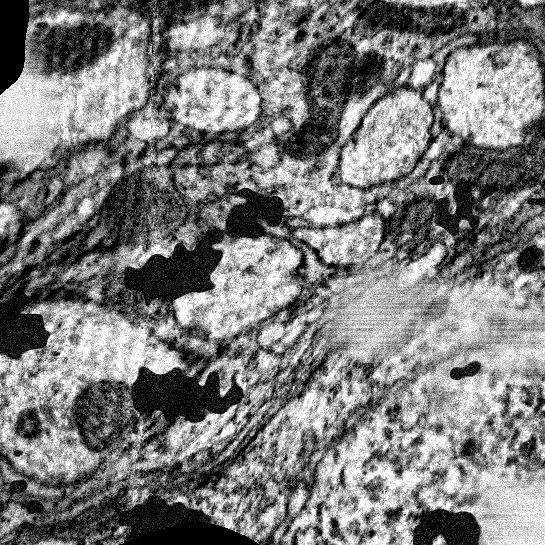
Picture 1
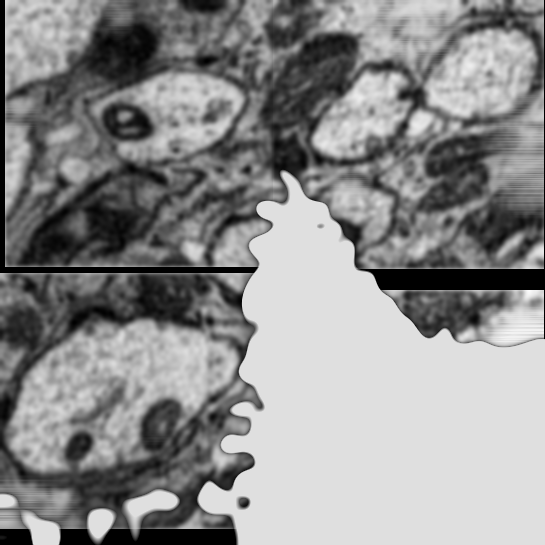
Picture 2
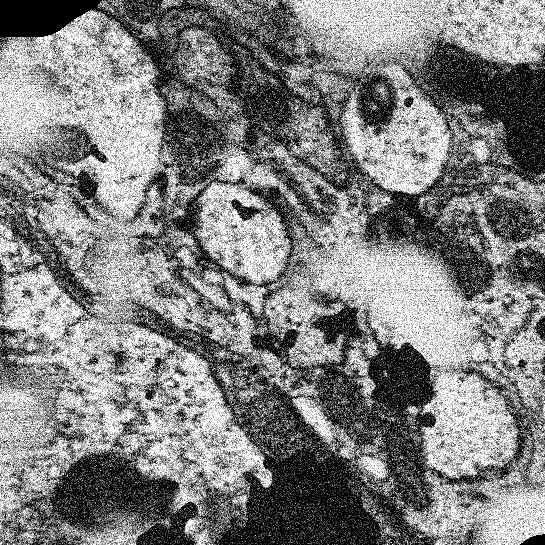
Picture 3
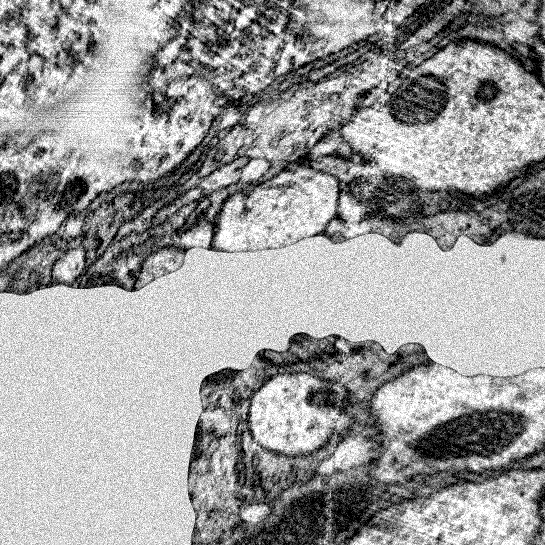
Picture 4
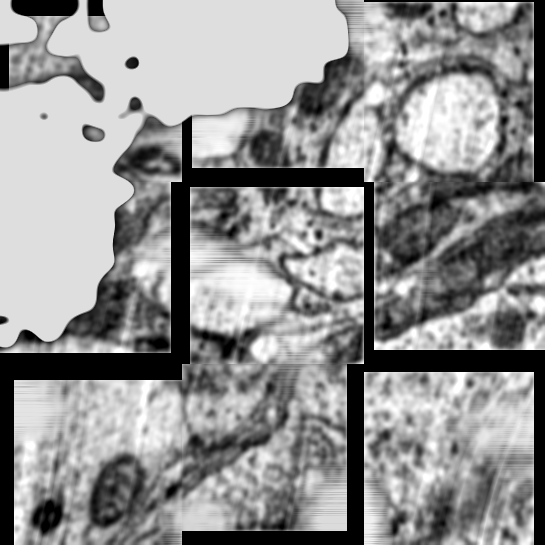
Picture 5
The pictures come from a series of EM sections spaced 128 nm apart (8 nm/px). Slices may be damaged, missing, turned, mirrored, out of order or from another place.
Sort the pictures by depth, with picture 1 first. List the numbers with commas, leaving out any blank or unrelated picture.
1, 4, 5, 3, 2

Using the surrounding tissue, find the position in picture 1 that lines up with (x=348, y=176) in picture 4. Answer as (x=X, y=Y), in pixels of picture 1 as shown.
(x=170, y=312)

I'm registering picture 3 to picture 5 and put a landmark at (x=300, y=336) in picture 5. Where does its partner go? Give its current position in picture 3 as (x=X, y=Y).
(x=209, y=300)

